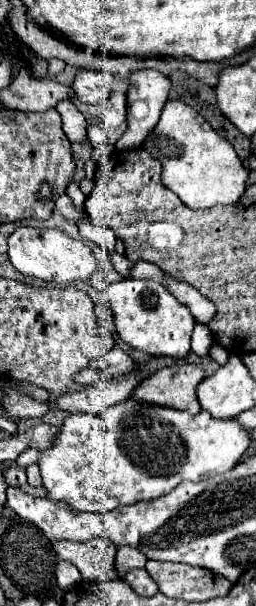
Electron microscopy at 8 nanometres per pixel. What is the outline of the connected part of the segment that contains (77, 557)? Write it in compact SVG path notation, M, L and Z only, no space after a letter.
M60 539L60 541L54 543L54 551L58 553L60 559L76 565L76 569L80 571L84 581L112 581L112 579L118 579L118 571L114 567L114 555L112 555L112 551L116 551L116 547L112 545L110 539L92 539L92 541L86 541L86 543Z

